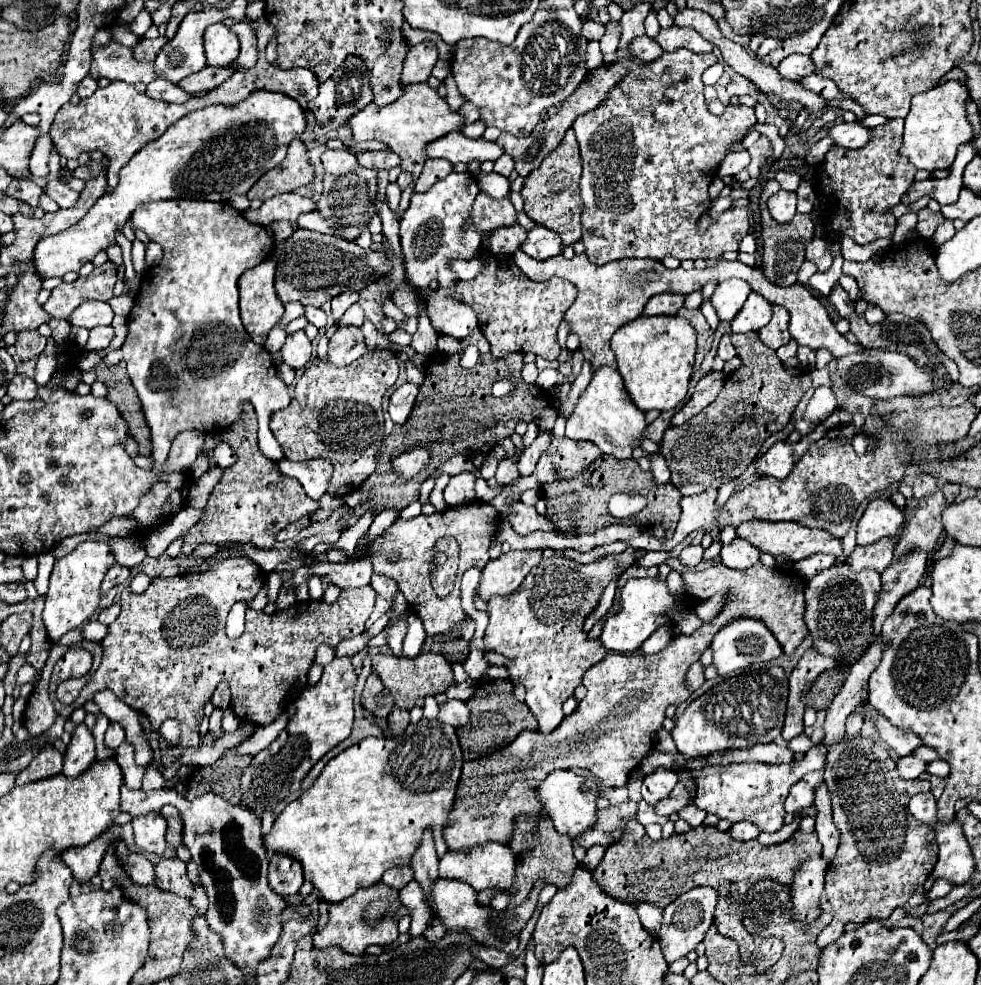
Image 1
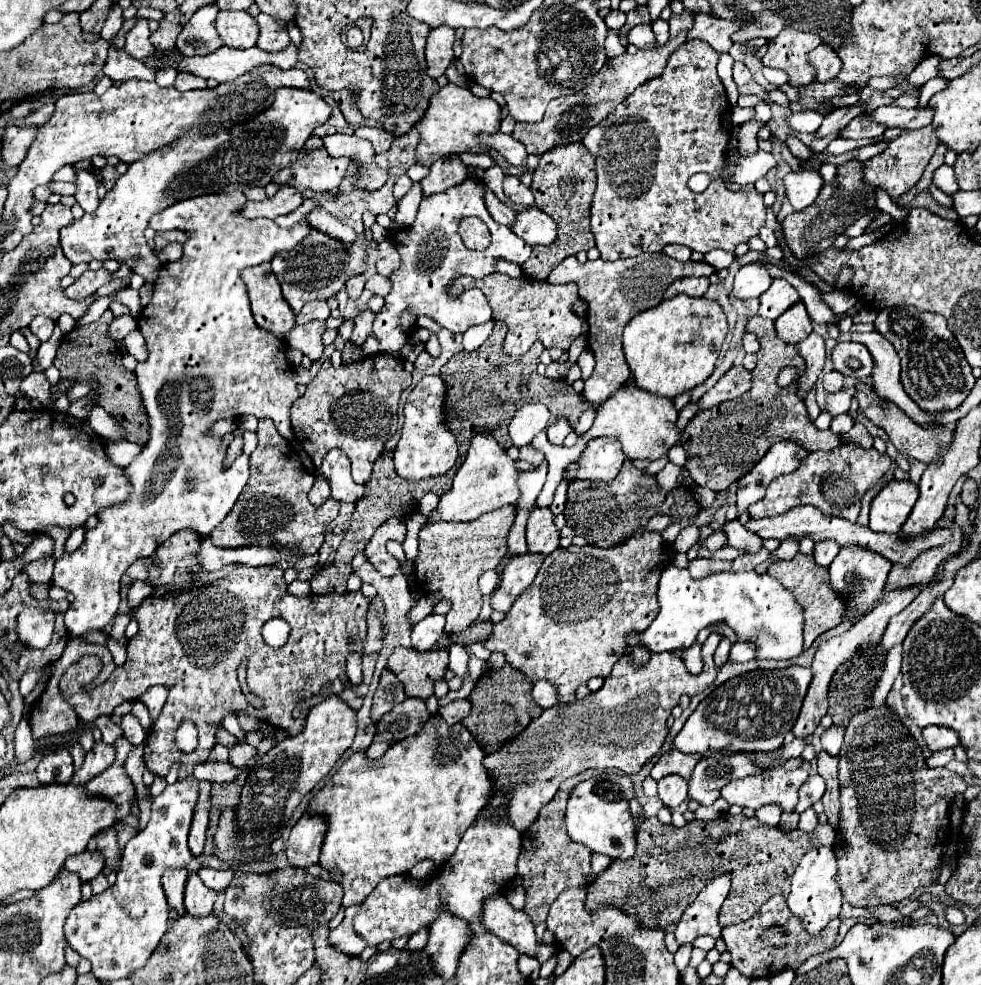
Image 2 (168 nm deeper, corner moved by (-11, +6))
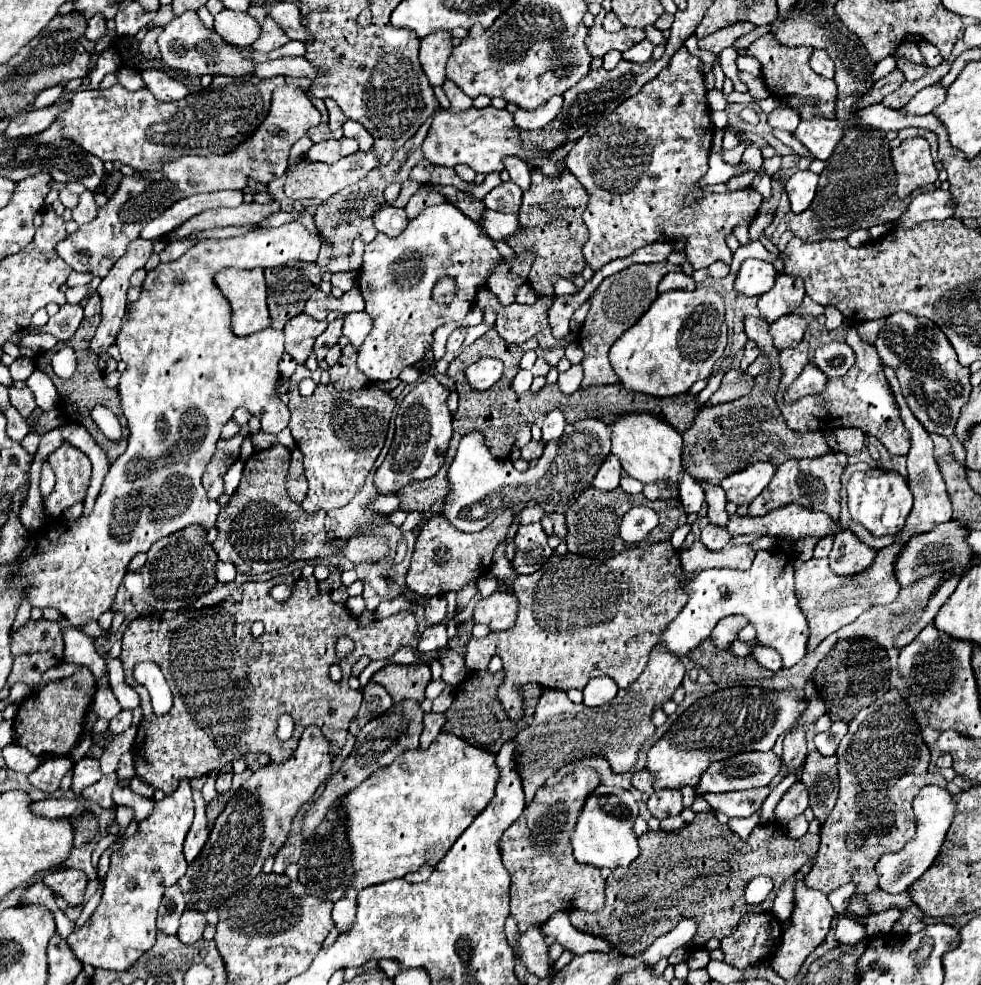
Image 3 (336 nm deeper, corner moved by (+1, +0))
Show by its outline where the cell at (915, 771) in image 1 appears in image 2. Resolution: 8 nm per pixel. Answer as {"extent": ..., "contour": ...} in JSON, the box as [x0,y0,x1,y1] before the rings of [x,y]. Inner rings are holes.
{"extent":[925,750,953,768],"contour":[[[941,750],[941,752],[933,752],[925,764],[927,768],[939,768],[939,766],[945,766],[949,760],[953,760],[953,750]]]}

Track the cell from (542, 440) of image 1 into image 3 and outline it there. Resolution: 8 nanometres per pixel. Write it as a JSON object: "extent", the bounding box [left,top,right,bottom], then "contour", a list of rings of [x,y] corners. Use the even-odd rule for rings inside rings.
{"extent":[543,410,565,442],"contour":[[[553,410],[545,416],[543,420],[543,440],[549,442],[549,440],[557,440],[561,438],[563,430],[565,430],[565,416],[561,410]]]}

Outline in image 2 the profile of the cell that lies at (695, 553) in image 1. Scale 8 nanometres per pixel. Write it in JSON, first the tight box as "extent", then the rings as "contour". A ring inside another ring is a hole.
{"extent":[703,530,725,552],"contour":[[[717,530],[717,532],[709,534],[709,536],[703,540],[703,548],[707,548],[709,552],[719,550],[723,544],[725,544],[725,532],[723,532],[723,530]]]}

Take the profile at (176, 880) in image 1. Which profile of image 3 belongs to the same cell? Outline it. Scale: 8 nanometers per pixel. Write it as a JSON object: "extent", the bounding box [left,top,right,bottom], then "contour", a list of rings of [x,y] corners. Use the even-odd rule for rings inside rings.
{"extent":[177,910,207,946],"contour":[[[185,910],[185,914],[181,916],[181,926],[179,926],[177,938],[181,938],[183,944],[191,946],[191,944],[195,944],[197,940],[203,938],[205,926],[207,926],[207,920],[205,920],[205,916],[201,912]]]}

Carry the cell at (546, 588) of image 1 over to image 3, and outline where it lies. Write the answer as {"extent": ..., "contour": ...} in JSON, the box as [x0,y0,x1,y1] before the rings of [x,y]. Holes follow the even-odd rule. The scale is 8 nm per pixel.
{"extent":[465,514,697,723],"contour":[[[515,514],[515,522],[511,524],[505,540],[497,546],[491,564],[493,576],[503,584],[506,582],[519,600],[517,624],[505,632],[491,632],[481,640],[473,638],[465,654],[467,670],[487,670],[491,656],[499,656],[503,660],[505,682],[501,684],[497,694],[505,712],[514,723],[524,715],[519,688],[527,682],[537,682],[543,688],[555,690],[583,690],[591,678],[609,676],[617,682],[619,688],[627,688],[629,684],[633,684],[643,672],[651,648],[659,642],[657,638],[661,638],[663,630],[687,604],[689,594],[683,590],[683,586],[697,574],[687,574],[681,568],[679,550],[675,550],[671,542],[659,542],[645,548],[629,548],[609,560],[589,560],[577,554],[551,556],[543,570],[515,576],[515,570],[504,552],[508,541],[514,539],[517,533],[519,520],[521,516]]]}

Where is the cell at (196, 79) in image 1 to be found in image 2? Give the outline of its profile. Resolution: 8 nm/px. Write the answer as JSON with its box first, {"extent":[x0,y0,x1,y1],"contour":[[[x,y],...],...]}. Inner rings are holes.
{"extent":[175,76,207,92],"contour":[[[177,76],[175,80],[175,88],[181,90],[181,92],[187,92],[187,90],[199,90],[199,88],[207,88],[207,82],[199,76]]]}

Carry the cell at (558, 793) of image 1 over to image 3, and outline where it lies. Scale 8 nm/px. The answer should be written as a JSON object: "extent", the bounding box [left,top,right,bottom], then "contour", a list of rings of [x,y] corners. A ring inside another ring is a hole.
{"extent":[571,784,639,870],"contour":[[[601,784],[585,800],[585,810],[581,812],[581,818],[575,826],[575,832],[571,838],[575,860],[597,866],[597,868],[607,866],[611,870],[619,866],[629,866],[639,856],[637,834],[633,832],[633,824],[637,816],[639,816],[639,806],[629,790]]]}

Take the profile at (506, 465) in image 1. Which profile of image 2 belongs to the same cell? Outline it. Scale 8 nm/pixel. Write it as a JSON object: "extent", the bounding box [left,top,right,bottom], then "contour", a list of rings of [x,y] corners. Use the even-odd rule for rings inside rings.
{"extent":[519,446,545,466],"contour":[[[523,446],[523,448],[519,448],[519,460],[525,460],[525,462],[529,462],[533,466],[539,466],[545,458],[543,458],[541,452],[537,452],[537,450],[529,448],[529,446]]]}

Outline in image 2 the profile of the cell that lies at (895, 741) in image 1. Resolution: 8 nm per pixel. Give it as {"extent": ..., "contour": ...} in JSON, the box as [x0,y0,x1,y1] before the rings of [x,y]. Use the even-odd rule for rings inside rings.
{"extent":[923,726,959,750],"contour":[[[927,726],[923,728],[923,738],[929,746],[929,750],[943,750],[943,748],[953,748],[959,744],[959,736],[951,728],[941,728],[941,726]]]}

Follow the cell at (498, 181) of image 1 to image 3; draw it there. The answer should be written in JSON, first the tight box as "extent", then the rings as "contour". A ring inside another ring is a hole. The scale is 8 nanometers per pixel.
{"extent":[483,182,523,214],"contour":[[[503,182],[497,188],[493,188],[483,202],[487,208],[493,208],[497,212],[517,214],[521,206],[521,194],[523,190],[515,182]]]}

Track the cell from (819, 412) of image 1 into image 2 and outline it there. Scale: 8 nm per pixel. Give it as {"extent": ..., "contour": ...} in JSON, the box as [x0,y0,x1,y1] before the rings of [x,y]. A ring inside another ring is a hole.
{"extent":[823,372,843,392],"contour":[[[827,372],[825,378],[823,378],[823,386],[827,392],[839,392],[841,386],[843,386],[843,376],[839,372]]]}

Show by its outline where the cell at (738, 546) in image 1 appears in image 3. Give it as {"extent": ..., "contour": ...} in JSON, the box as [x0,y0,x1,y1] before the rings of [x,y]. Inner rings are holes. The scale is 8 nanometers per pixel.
{"extent":[701,482,729,526],"contour":[[[701,482],[701,488],[705,492],[705,500],[707,500],[707,518],[717,524],[717,526],[725,526],[729,514],[725,512],[725,504],[727,504],[727,496],[725,490],[719,484],[711,484],[711,482]]]}

